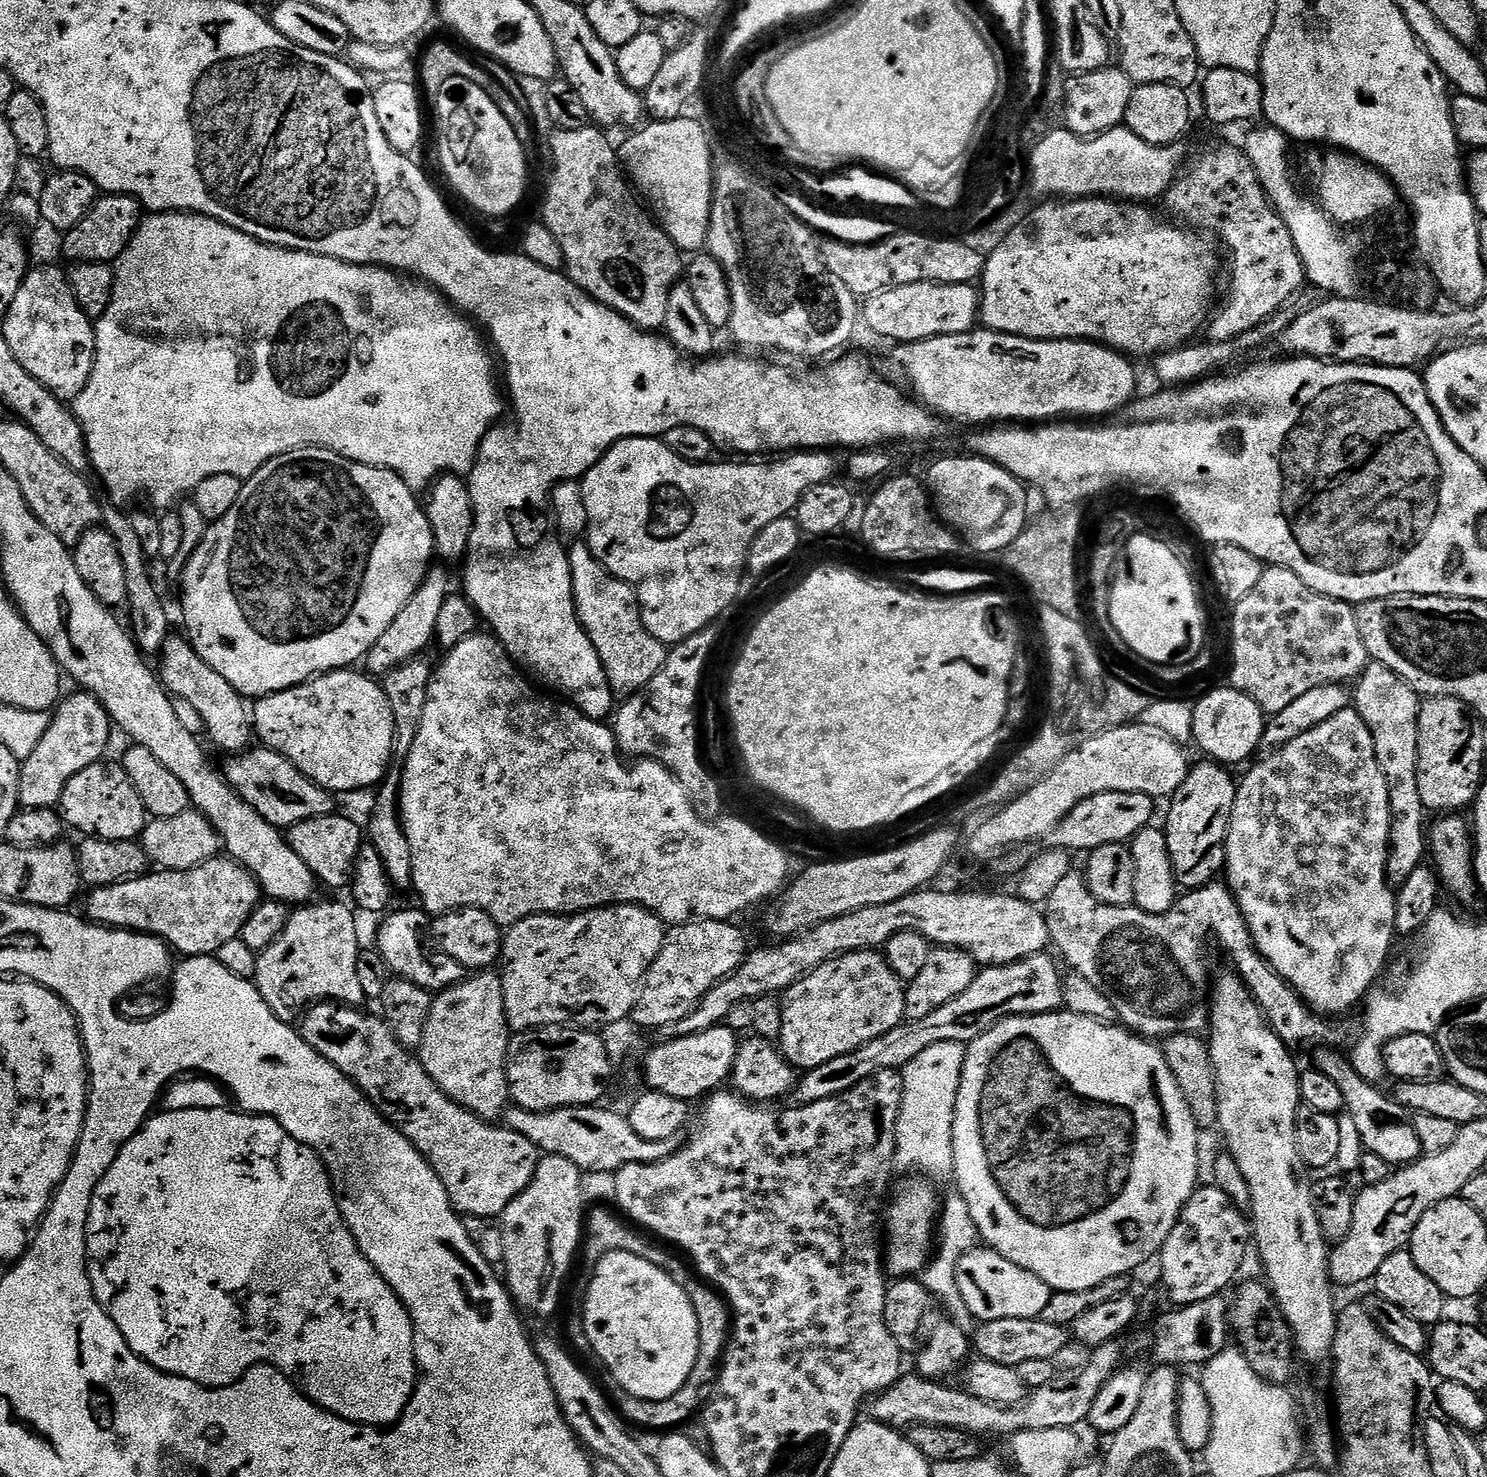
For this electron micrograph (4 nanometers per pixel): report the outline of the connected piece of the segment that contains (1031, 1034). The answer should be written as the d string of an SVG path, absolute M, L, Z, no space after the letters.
M1057 1010L1038 1014L1037 1016L1011 1016L1005 1020L999 1020L990 1030L986 1030L978 1038L974 1038L968 1045L964 1054L964 1065L962 1066L962 1078L958 1086L958 1102L954 1110L954 1134L952 1135L952 1167L954 1177L956 1176L955 1191L966 1202L970 1210L970 1218L974 1218L974 1226L978 1233L979 1239L989 1248L993 1248L1002 1258L1010 1258L1014 1266L1022 1266L1022 1270L1030 1270L1046 1286L1050 1286L1053 1292L1073 1292L1074 1290L1090 1290L1102 1282L1106 1282L1115 1276L1128 1276L1132 1274L1139 1264L1144 1264L1148 1259L1155 1257L1160 1251L1160 1247L1166 1242L1170 1230L1178 1222L1180 1212L1184 1209L1184 1203L1192 1196L1198 1187L1196 1179L1200 1176L1200 1136L1196 1126L1196 1120L1190 1114L1190 1106L1186 1098L1182 1098L1182 1090L1178 1090L1178 1082L1174 1082L1174 1074L1170 1074L1170 1066L1166 1066L1166 1058L1155 1043L1133 1034L1120 1026L1113 1026L1108 1022L1091 1020L1085 1016L1079 1016L1067 1010Z

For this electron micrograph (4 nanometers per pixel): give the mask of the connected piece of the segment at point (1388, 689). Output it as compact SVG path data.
M1375 662L1360 673L1354 684L1354 707L1374 738L1378 766L1386 778L1392 811L1390 855L1386 862L1387 881L1393 889L1402 886L1426 860L1426 809L1418 794L1418 714L1421 697L1411 684L1386 666Z

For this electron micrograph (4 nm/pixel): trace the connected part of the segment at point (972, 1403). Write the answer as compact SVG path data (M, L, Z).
M1111 1340L1091 1349L1087 1353L1088 1361L1081 1366L1077 1376L1064 1376L1061 1380L1060 1377L1053 1378L1046 1386L1031 1389L1022 1402L1010 1406L982 1402L982 1398L974 1398L974 1394L960 1386L947 1388L947 1383L939 1380L928 1380L919 1374L904 1374L894 1382L894 1386L872 1397L866 1412L871 1419L888 1428L907 1430L916 1424L946 1426L981 1438L1007 1438L1022 1430L1076 1430L1081 1427L1079 1424L1087 1421L1090 1406L1094 1406L1094 1398L1098 1398L1102 1386L1106 1386L1106 1382L1110 1382L1110 1378L1125 1363L1122 1345L1120 1340Z

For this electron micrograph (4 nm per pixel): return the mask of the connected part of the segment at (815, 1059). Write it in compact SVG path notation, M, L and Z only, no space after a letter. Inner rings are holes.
M879 951L835 956L783 993L778 1047L796 1070L822 1066L822 1062L850 1054L850 1050L858 1050L858 1046L866 1046L866 1042L904 1023L905 987L905 981L890 970Z

